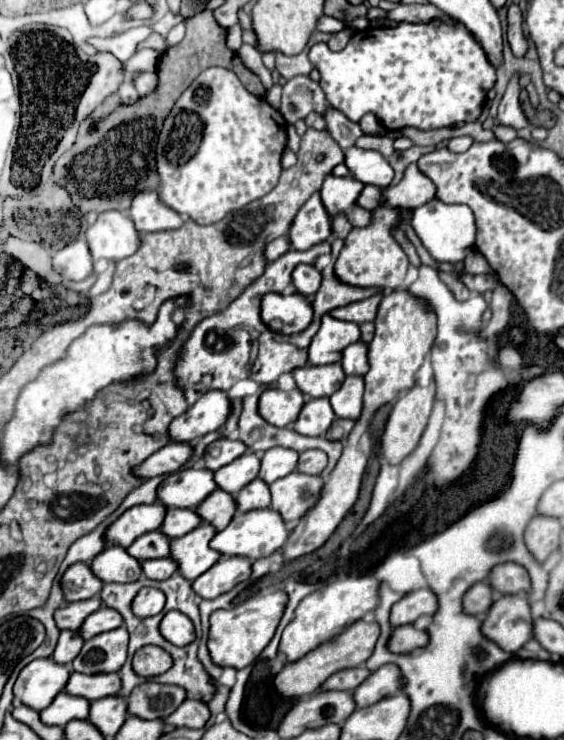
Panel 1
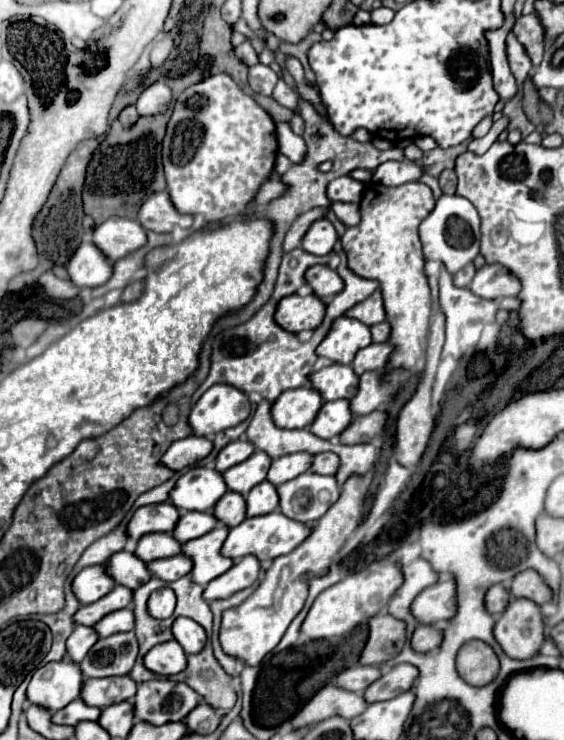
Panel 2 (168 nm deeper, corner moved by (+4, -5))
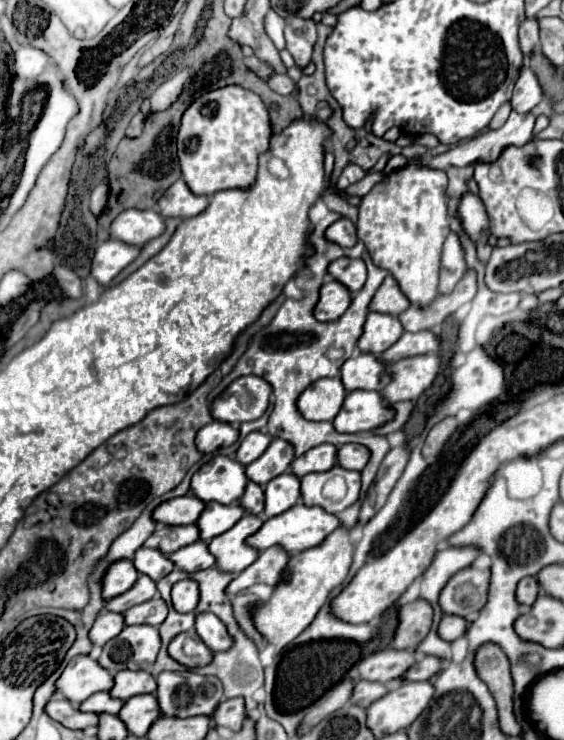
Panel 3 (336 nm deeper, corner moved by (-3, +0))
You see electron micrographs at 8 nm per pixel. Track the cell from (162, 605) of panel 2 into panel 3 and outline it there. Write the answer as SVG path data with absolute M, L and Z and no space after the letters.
M190 579L178 581L178 583L174 583L170 595L172 595L172 607L178 613L188 613L198 603L198 583L190 581Z

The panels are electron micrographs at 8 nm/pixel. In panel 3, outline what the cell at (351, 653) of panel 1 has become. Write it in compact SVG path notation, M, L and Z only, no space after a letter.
M414 601L398 611L398 627L392 639L392 649L414 649L428 633L432 623L432 607L428 601Z

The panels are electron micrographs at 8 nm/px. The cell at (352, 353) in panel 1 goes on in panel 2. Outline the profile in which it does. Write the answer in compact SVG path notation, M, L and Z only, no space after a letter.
M389 342L371 344L371 346L363 348L363 350L359 350L355 360L353 360L355 374L365 374L369 370L385 368L389 364L389 358L391 358L393 352L395 352L395 346L391 346Z

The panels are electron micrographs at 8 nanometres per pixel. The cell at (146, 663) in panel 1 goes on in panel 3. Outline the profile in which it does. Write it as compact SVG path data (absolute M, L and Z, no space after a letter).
M184 631L176 635L168 645L168 655L188 669L196 669L212 661L212 651L206 649L196 631Z

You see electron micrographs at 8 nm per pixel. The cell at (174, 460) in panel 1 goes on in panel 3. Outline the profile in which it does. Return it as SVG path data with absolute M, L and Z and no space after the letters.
M212 421L198 431L196 447L200 453L214 453L222 447L230 447L236 439L238 439L238 429L234 425Z

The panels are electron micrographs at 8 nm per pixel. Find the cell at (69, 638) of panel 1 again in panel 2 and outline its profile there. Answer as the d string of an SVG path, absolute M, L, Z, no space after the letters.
M75 626L73 634L67 640L67 656L73 662L81 662L97 640L99 640L99 634L97 634L95 628L91 628L91 626Z

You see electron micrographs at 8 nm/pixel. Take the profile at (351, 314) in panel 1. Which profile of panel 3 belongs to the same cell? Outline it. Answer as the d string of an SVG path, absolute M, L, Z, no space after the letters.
M388 275L384 279L384 283L380 285L380 289L374 293L374 297L370 301L372 311L388 313L388 315L398 315L404 309L408 309L408 305L410 305L408 299L402 295L402 291L392 275Z

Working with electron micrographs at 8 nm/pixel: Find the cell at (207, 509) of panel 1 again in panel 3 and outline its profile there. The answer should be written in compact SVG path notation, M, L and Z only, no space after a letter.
M252 481L246 485L246 493L240 497L238 501L242 505L242 509L246 509L248 513L254 513L258 515L262 511L262 505L264 505L264 493L262 493L262 487L260 485L254 485Z

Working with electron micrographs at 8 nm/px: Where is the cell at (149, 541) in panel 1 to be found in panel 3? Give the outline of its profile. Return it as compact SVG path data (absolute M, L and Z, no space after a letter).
M158 525L154 531L160 537L158 549L168 555L178 551L180 547L186 547L194 541L198 541L198 527L196 525L182 525L182 527L170 527L170 525Z

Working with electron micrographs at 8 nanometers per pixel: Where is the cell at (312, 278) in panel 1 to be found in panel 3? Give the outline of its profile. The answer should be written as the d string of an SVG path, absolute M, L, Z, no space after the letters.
M340 257L336 261L330 263L328 273L340 281L342 285L346 285L350 291L358 291L362 289L364 281L366 281L366 265L362 259L348 259L348 257Z

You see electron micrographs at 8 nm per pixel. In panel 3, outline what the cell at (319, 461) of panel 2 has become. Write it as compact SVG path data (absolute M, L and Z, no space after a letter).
M342 445L342 447L338 447L336 463L344 469L362 471L368 457L370 457L370 453L366 453L366 447L362 447L362 445Z

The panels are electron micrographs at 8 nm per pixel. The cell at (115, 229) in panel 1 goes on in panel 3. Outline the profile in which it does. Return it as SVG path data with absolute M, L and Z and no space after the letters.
M152 209L122 211L110 225L110 237L122 243L142 247L150 239L156 239L164 231L164 217Z

